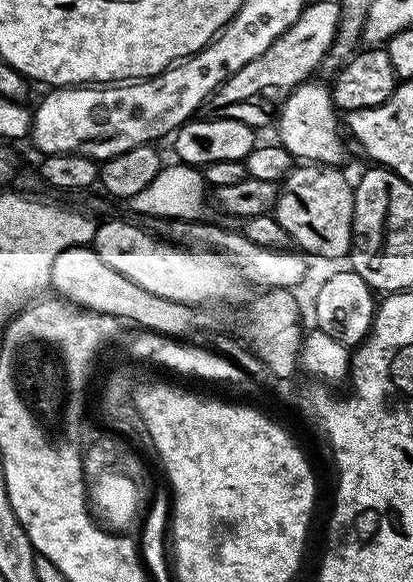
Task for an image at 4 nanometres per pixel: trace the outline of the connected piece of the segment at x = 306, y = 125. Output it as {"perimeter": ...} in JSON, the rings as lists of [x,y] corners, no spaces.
{"perimeter":[[[309,81],[295,87],[290,97],[278,112],[280,123],[279,146],[292,154],[293,160],[307,161],[312,165],[340,165],[344,159],[344,143],[340,140],[342,127],[336,124],[338,108],[332,101],[332,92],[327,86]]]}

